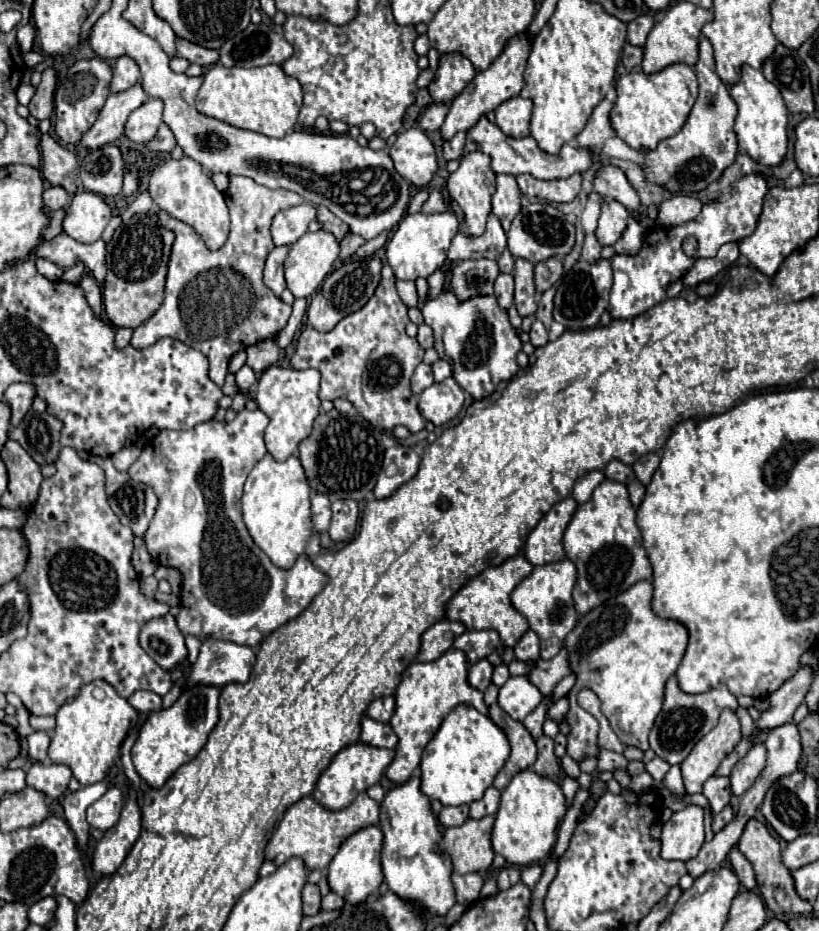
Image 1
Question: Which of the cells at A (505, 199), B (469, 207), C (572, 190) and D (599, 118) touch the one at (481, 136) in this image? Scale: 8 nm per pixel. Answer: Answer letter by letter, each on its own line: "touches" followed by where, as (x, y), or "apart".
A: touches (506, 173)
B: touches (484, 153)
C: touches (546, 179)
D: touches (583, 147)

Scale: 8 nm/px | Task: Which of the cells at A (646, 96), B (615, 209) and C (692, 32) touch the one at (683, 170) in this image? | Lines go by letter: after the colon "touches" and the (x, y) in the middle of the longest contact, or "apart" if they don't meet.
A: touches (686, 118)
B: apart
C: touches (697, 50)

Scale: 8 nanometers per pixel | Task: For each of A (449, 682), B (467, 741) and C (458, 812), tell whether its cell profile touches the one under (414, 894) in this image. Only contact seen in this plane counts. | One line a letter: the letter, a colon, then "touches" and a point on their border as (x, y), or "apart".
A: touches (407, 779)
B: touches (420, 788)
C: touches (438, 822)

